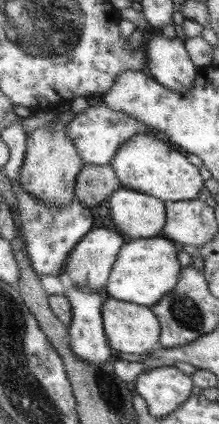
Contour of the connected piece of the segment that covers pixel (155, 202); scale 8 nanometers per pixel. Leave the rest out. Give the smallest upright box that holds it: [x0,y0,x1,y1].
[110,188,166,238]

